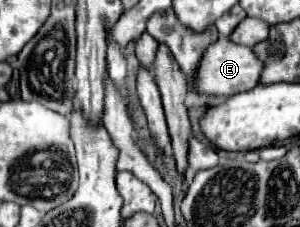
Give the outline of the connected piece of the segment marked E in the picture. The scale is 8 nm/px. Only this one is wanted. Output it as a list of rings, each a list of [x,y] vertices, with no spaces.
[[[219,37],[217,43],[213,43],[207,51],[205,57],[201,59],[199,71],[197,71],[197,85],[193,87],[195,93],[209,93],[209,95],[237,95],[241,91],[249,91],[261,83],[261,73],[265,69],[265,63],[253,53],[253,47],[237,45],[229,41],[227,37]]]

